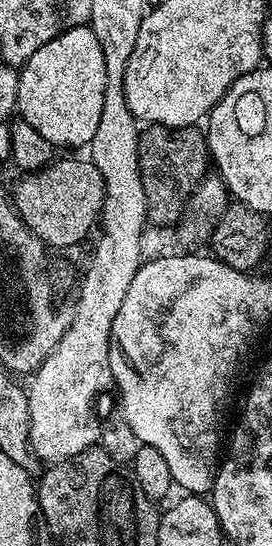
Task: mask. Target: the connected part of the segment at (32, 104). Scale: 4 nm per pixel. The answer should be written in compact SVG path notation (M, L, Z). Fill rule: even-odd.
M73 27L41 46L18 73L17 112L54 147L86 147L95 136L106 96L106 62L93 28Z

